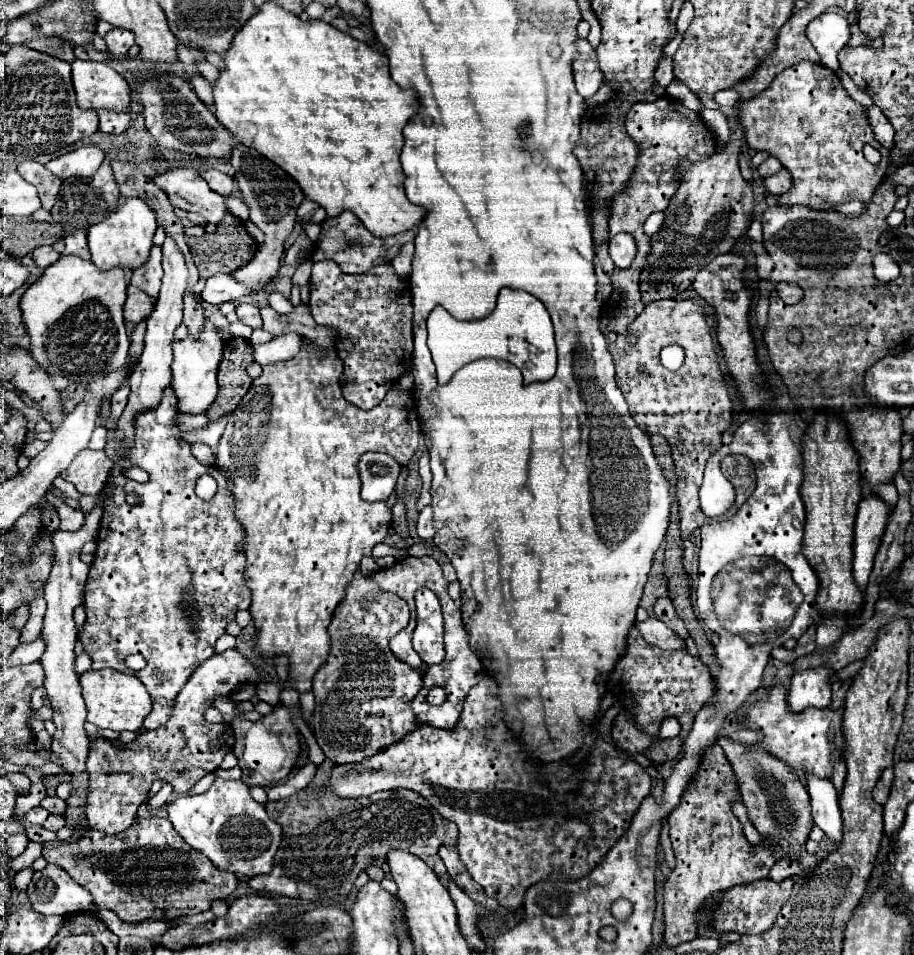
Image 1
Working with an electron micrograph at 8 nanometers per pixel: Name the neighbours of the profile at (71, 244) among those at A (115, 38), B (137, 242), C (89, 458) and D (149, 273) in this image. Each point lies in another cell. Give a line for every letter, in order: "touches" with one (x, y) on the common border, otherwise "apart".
A: apart
B: touches (88, 245)
C: apart
D: apart

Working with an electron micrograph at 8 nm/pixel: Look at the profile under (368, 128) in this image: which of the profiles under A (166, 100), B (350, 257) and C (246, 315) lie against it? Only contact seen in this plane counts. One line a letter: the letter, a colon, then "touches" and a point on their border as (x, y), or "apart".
A: touches (224, 127)
B: touches (366, 227)
C: apart

